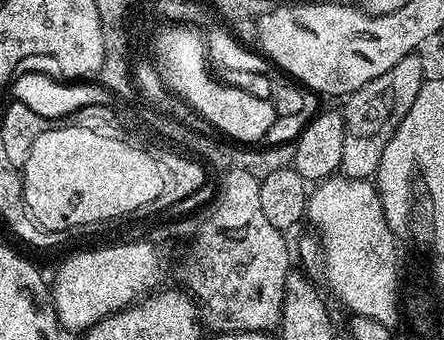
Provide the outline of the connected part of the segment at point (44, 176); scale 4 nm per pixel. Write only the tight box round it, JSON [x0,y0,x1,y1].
[22,124,166,232]

